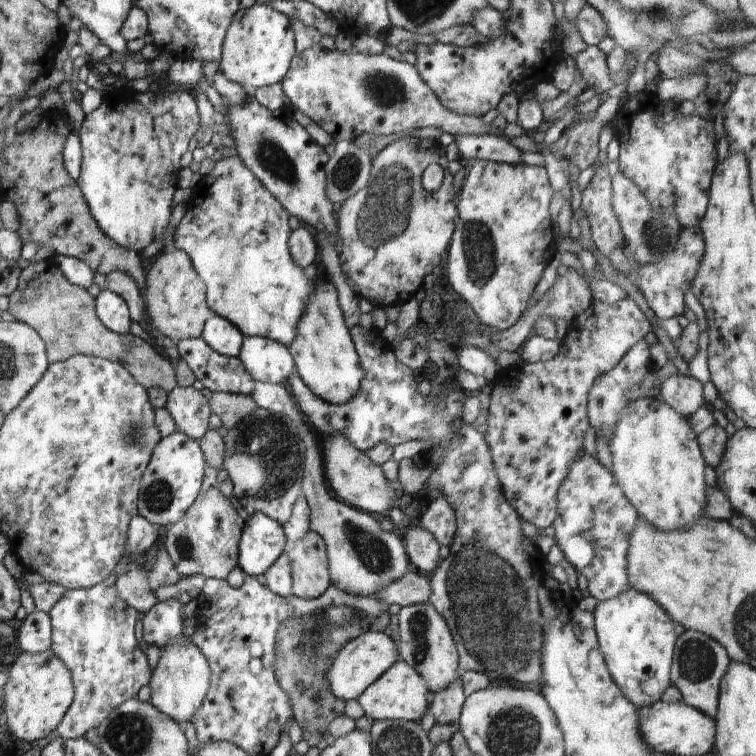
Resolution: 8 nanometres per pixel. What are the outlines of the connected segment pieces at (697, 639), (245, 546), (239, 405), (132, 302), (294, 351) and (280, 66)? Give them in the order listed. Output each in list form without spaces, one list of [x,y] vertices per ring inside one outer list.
[[[686,629],[677,636],[670,671],[671,684],[680,691],[682,702],[705,715],[716,716],[720,681],[731,663],[724,647],[700,631]]]
[[[255,512],[242,520],[238,543],[238,566],[250,576],[260,576],[287,549],[282,525],[273,518]]]
[[[216,391],[209,399],[211,412],[220,417],[227,431],[234,430],[242,420],[258,407],[250,395],[223,393]]]
[[[112,271],[105,274],[105,277],[106,288],[124,299],[124,302],[128,305],[129,315],[132,320],[141,325],[144,315],[147,316],[145,300],[132,277],[122,271]]]
[[[315,278],[314,282],[311,299],[307,302],[295,339],[288,350],[299,377],[316,396],[331,403],[347,403],[359,391],[364,370],[345,323],[336,287],[331,282]]]
[[[255,3],[247,9],[240,9],[227,28],[221,51],[218,67],[230,82],[238,82],[250,91],[280,83],[288,72],[291,58],[296,54],[290,19],[265,4]]]

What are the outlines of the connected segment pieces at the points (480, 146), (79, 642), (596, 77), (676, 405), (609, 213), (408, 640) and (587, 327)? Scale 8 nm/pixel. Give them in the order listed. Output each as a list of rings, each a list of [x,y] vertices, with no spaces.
[[[460,133],[454,135],[454,142],[458,148],[460,160],[467,165],[476,159],[511,165],[522,163],[521,151],[512,146],[504,136],[497,137],[488,133],[485,135]]]
[[[95,584],[89,589],[67,589],[62,598],[49,611],[51,618],[51,651],[63,660],[71,672],[75,695],[66,718],[56,727],[56,734],[64,740],[83,737],[88,730],[97,729],[120,704],[137,696],[142,686],[149,684],[151,668],[144,650],[136,639],[136,622],[139,612],[128,606],[119,596],[115,586]]]
[[[588,45],[586,50],[579,52],[575,57],[575,65],[596,94],[602,94],[614,86],[608,76],[607,54],[604,54],[598,45]]]
[[[676,373],[664,379],[658,398],[688,420],[691,414],[706,404],[702,390],[703,384],[692,375]]]
[[[605,124],[601,127],[599,132],[599,142],[598,142],[598,156],[602,163],[602,166],[598,168],[590,180],[587,187],[582,191],[582,201],[581,209],[584,212],[588,222],[590,223],[592,240],[596,244],[596,248],[604,254],[604,256],[609,256],[611,250],[624,244],[623,232],[620,228],[618,219],[614,214],[611,200],[613,195],[611,177],[608,174],[607,164],[609,160],[607,158],[607,148],[613,137],[616,135],[615,128],[612,125]]]
[[[430,602],[402,607],[397,615],[400,660],[416,669],[432,693],[450,686],[459,678],[459,654],[444,617]]]
[[[593,298],[590,306],[569,324],[566,335],[560,342],[558,354],[552,360],[524,362],[522,366],[502,370],[501,375],[491,383],[488,428],[484,436],[493,458],[495,475],[503,489],[503,496],[519,517],[534,524],[539,531],[543,532],[553,524],[556,518],[558,487],[579,452],[583,450],[583,436],[589,427],[589,390],[600,375],[614,368],[628,349],[651,330],[651,322],[633,299],[624,298],[606,304]]]

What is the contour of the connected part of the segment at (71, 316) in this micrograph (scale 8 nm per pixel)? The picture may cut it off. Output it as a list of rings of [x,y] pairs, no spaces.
[[[53,255],[43,261],[38,257],[21,270],[17,287],[9,296],[9,318],[31,325],[46,344],[51,362],[63,361],[72,355],[90,355],[120,363],[146,390],[161,388],[169,393],[176,384],[175,368],[153,344],[132,335],[116,334],[100,322],[95,313],[95,298],[85,288],[73,285],[57,268]]]

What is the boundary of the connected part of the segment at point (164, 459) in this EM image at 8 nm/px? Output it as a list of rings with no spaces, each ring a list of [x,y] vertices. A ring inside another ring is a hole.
[[[175,430],[161,437],[140,481],[138,512],[148,522],[170,527],[177,523],[200,494],[206,463],[200,445],[193,438]]]

